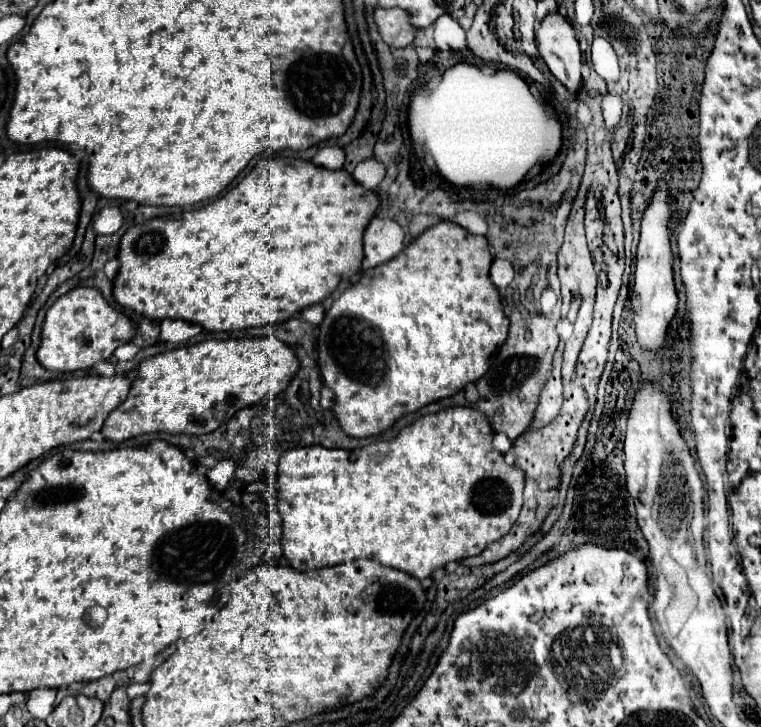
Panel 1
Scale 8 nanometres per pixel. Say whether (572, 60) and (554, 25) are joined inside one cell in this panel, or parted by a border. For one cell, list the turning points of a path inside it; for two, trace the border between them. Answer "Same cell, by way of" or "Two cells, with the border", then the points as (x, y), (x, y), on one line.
Same cell, by way of (564, 44)

